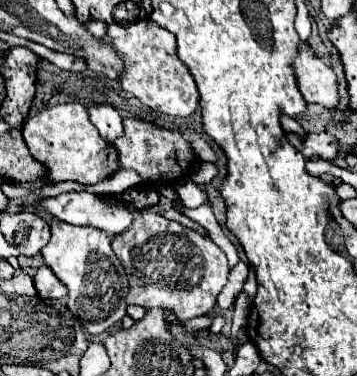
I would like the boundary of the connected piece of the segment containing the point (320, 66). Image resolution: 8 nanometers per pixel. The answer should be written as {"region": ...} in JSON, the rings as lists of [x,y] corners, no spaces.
{"region":[[[300,42],[300,56],[294,60],[294,74],[300,86],[300,92],[308,102],[322,104],[326,108],[336,108],[340,102],[336,72],[330,64],[320,58],[310,56]]]}

